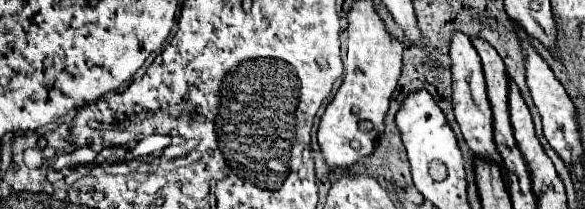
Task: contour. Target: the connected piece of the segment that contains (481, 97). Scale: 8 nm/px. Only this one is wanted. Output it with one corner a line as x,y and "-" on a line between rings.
456,32
452,36
450,60
452,60
452,108
454,108
456,122
462,130
462,136
474,154
488,158
492,162
498,162
502,166
502,158
496,150
496,142
492,136
492,110
488,104
482,64
480,64
480,58
466,34

